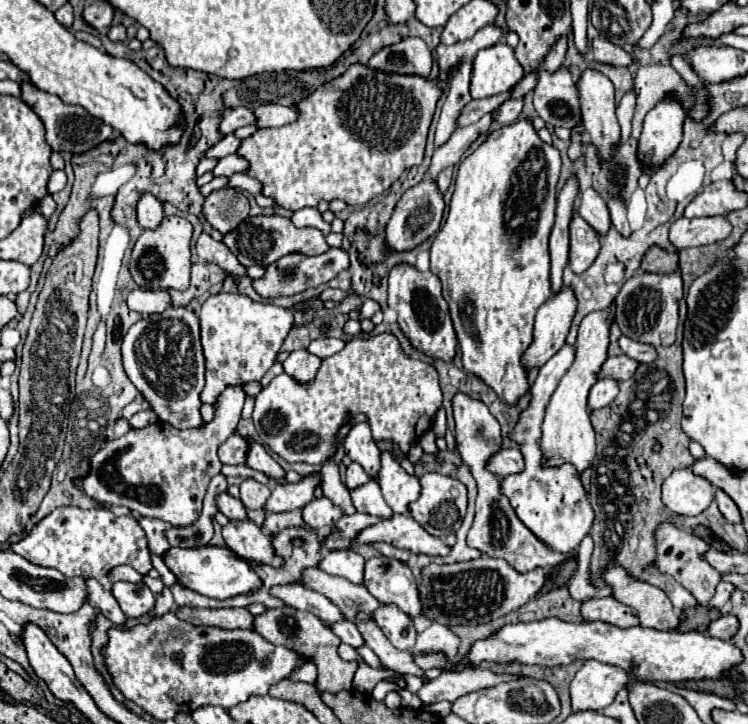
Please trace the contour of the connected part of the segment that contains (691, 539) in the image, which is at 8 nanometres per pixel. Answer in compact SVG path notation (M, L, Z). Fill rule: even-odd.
M666 521L656 527L654 537L656 537L656 561L654 563L658 571L674 577L684 589L688 589L696 597L700 605L706 605L714 597L716 585L722 581L722 575L706 559L702 559L702 555L710 549L710 545L704 539L696 537L694 533L682 527L676 527L672 523L666 523Z

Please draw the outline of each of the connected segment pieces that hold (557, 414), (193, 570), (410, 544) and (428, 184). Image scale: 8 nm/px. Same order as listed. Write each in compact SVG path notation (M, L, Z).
M614 305L588 313L578 329L576 341L576 359L568 373L560 379L548 407L546 417L542 423L542 437L540 437L540 451L542 451L542 467L560 467L570 463L578 475L582 475L594 461L596 455L596 441L594 429L590 425L590 411L588 411L588 391L598 381L598 373L608 357L610 345L610 325L614 323Z
M204 545L204 549L170 549L164 557L168 569L178 577L178 583L212 599L230 599L236 595L250 595L262 587L262 579L256 575L248 561L236 557L228 547Z
M392 515L388 521L380 521L368 529L364 529L356 541L356 545L368 545L372 541L386 541L398 549L408 549L414 555L430 555L444 557L450 553L450 547L442 537L430 535L420 523L416 523L410 515Z
M432 177L422 179L420 183L410 187L396 203L396 209L386 225L388 247L392 247L396 251L408 251L408 249L418 247L422 241L426 241L432 233L436 233L440 229L442 211L444 211L444 199L442 199L442 193L440 193L436 181Z

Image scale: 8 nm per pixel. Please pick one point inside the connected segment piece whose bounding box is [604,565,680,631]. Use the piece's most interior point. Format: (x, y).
(654, 610)

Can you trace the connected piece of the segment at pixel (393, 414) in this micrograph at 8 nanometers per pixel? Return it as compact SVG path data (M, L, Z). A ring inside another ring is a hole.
M380 333L372 337L352 337L346 341L344 349L324 357L322 365L314 377L314 381L300 383L288 373L280 373L272 379L268 387L260 391L256 397L256 407L252 413L254 425L258 435L268 443L268 447L278 453L288 463L304 461L312 465L320 465L328 461L336 453L336 445L340 443L338 431L344 423L350 421L350 417L364 413L368 417L368 425L372 431L374 441L390 441L398 447L398 451L390 449L392 457L396 461L398 453L408 455L410 445L416 443L426 429L434 425L436 413L442 407L442 391L438 385L438 373L434 365L418 359L410 359L404 351L400 341L392 333Z

